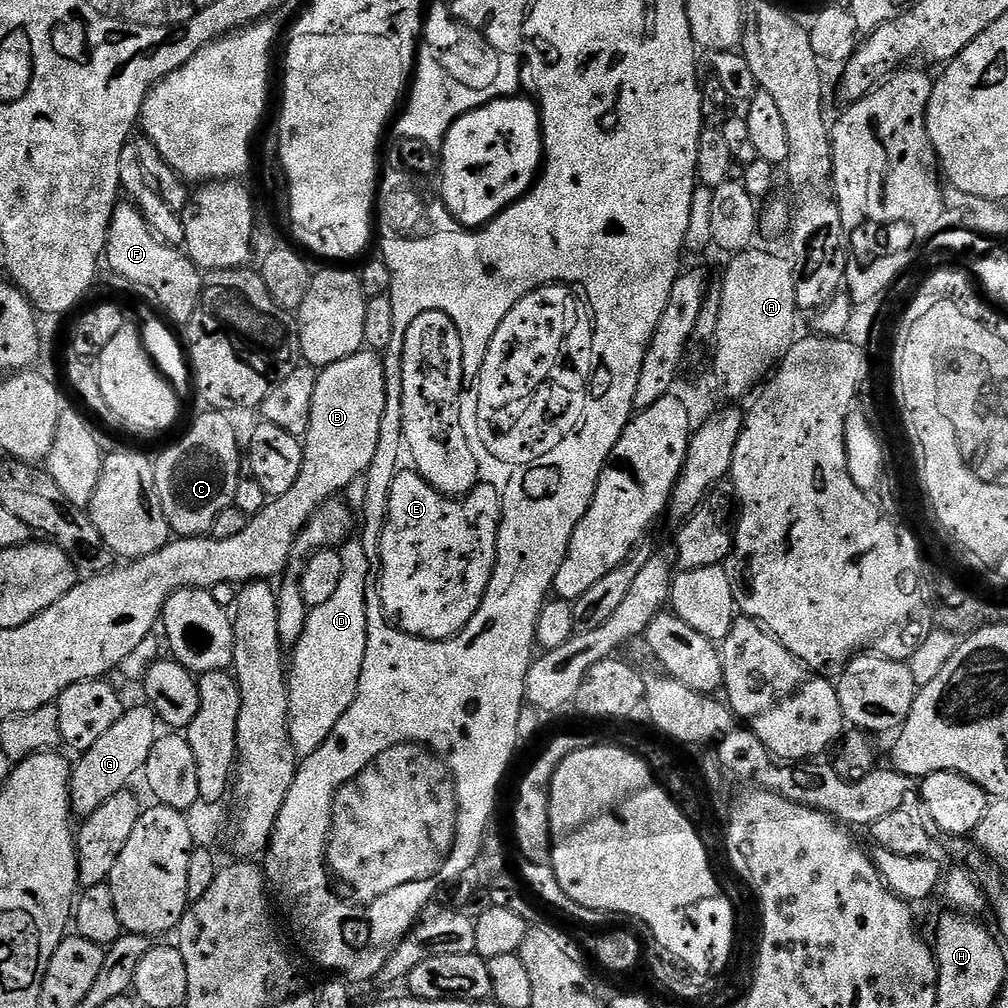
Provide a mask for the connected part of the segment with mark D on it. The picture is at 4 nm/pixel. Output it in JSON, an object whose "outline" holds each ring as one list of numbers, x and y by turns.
{"outline":[[352,538,339,549,342,558,342,578,338,581,337,592,322,602,322,606,311,609,306,618,302,638,290,652,288,674,288,729,290,742,297,757,303,758,314,754,330,730,338,726,338,718,350,710,350,702,358,694,358,678,362,674,362,658,366,658,366,582,370,574,370,562,366,562,366,550,359,539]]}

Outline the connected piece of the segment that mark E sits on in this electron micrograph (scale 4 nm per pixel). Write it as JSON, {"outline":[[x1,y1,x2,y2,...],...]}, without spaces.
{"outline":[[398,472,391,483,386,526,379,546,382,608,387,620,403,632,422,636,424,640,448,640,464,629,481,605,496,564,500,529,496,512,498,500,490,488,480,488,474,496,467,493,461,498,447,497,429,485,418,472]]}

